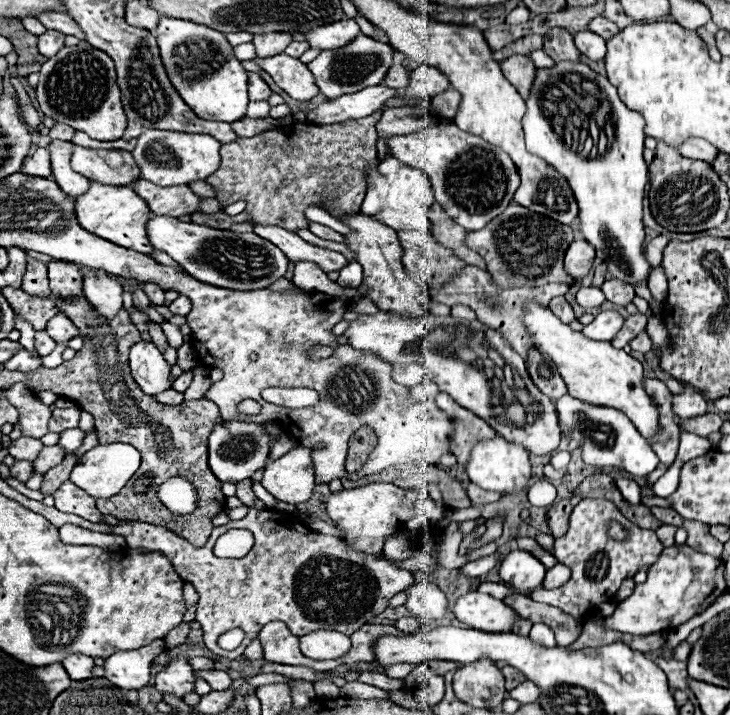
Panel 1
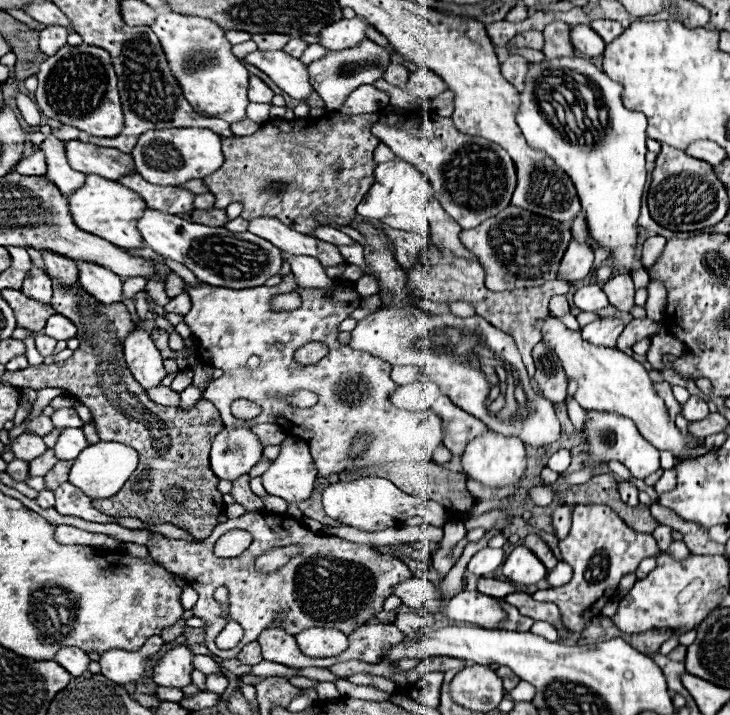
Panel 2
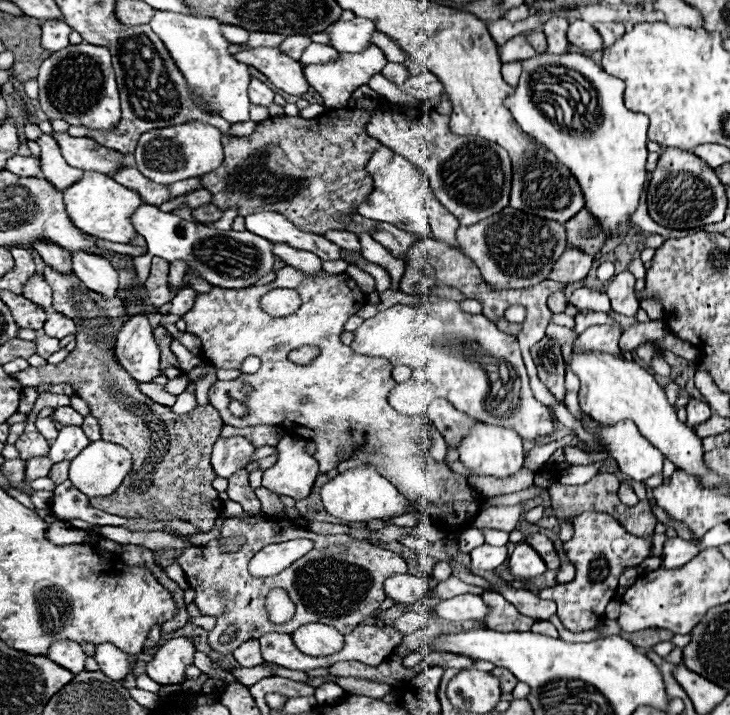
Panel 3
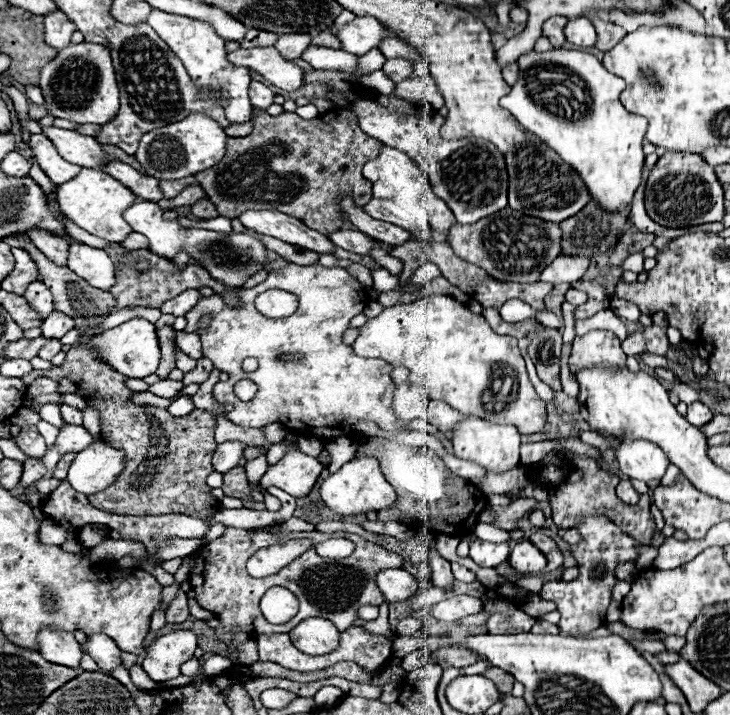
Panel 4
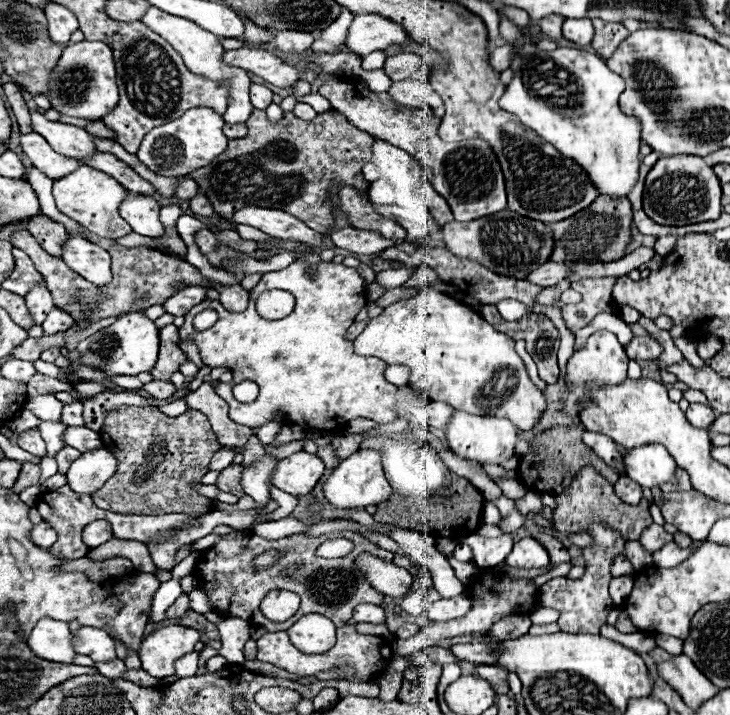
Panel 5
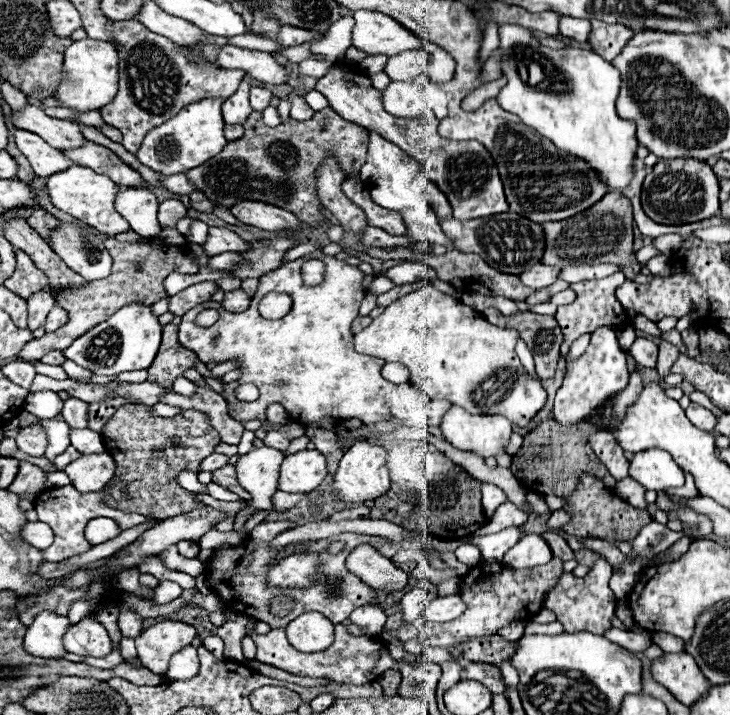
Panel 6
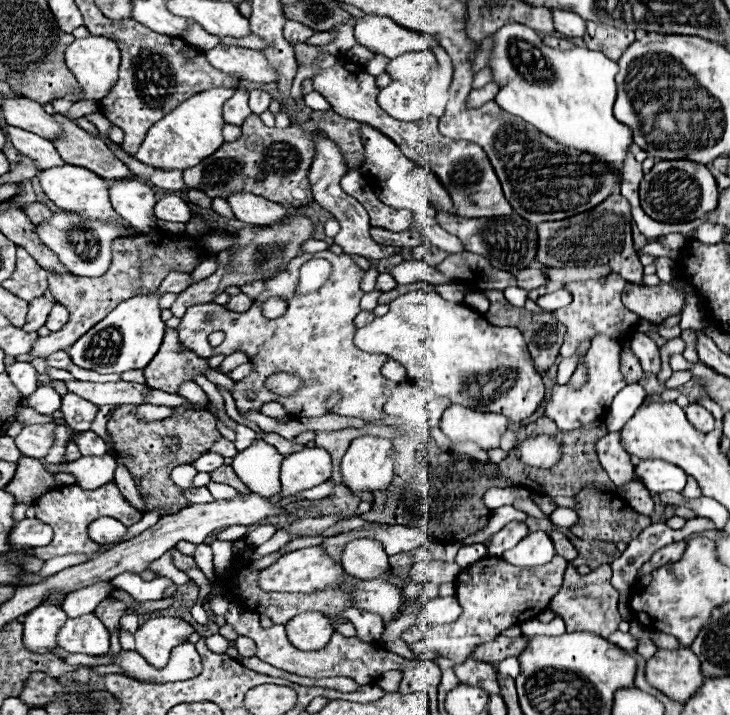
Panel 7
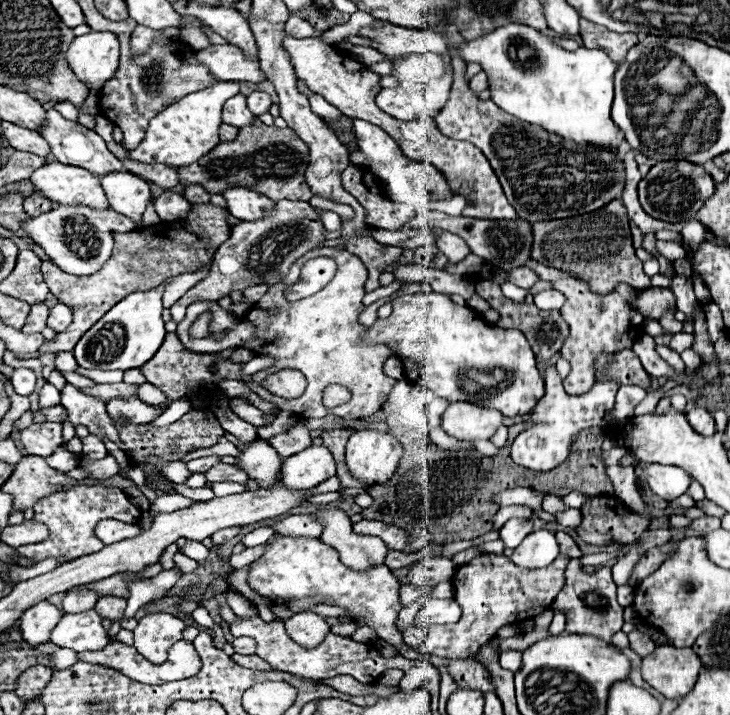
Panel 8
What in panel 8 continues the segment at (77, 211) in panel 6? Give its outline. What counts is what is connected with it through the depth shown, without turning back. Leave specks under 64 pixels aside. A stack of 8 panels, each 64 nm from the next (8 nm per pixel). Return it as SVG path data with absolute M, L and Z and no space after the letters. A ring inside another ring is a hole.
M50 162L36 168L30 180L52 202L108 208L108 200L98 184L98 176L80 166Z

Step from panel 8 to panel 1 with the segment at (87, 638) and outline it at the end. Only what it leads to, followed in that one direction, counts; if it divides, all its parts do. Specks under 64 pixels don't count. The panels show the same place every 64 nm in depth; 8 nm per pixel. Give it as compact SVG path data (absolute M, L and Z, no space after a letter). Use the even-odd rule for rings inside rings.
M154 640L136 652L114 652L104 660L104 676L118 688L140 690L150 680L150 664L164 650L164 640Z

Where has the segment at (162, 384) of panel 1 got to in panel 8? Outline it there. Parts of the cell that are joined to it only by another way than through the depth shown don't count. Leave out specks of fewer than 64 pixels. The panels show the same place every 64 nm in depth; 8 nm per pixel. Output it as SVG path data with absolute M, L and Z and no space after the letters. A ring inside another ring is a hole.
M164 286L148 292L132 292L118 304L114 304L102 320L98 320L76 344L74 356L82 368L94 370L130 370L140 368L158 352L164 340L164 320L162 316L162 292Z

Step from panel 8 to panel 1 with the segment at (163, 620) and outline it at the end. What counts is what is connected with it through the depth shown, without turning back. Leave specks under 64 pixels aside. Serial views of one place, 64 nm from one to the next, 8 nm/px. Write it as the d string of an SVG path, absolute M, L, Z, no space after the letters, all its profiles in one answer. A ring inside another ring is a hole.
M184 656L170 658L170 662L164 666L162 672L156 674L154 680L156 680L154 686L160 692L174 692L180 698L186 692L194 690L194 670L188 664L188 658L184 658Z

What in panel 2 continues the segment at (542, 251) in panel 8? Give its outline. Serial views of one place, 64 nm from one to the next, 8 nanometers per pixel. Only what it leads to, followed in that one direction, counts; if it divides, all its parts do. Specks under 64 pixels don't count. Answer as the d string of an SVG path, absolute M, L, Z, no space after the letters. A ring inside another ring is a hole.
M582 212L572 220L572 224L570 224L570 232L572 232L572 238L574 238L576 242L588 244L592 250L596 250L596 248L598 248L598 244L592 240L592 236L590 236L590 232L588 232L586 216L584 216Z

